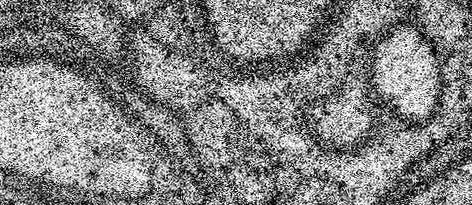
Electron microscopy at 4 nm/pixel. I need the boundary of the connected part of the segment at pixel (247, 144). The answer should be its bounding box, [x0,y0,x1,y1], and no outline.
[185,98,269,170]

